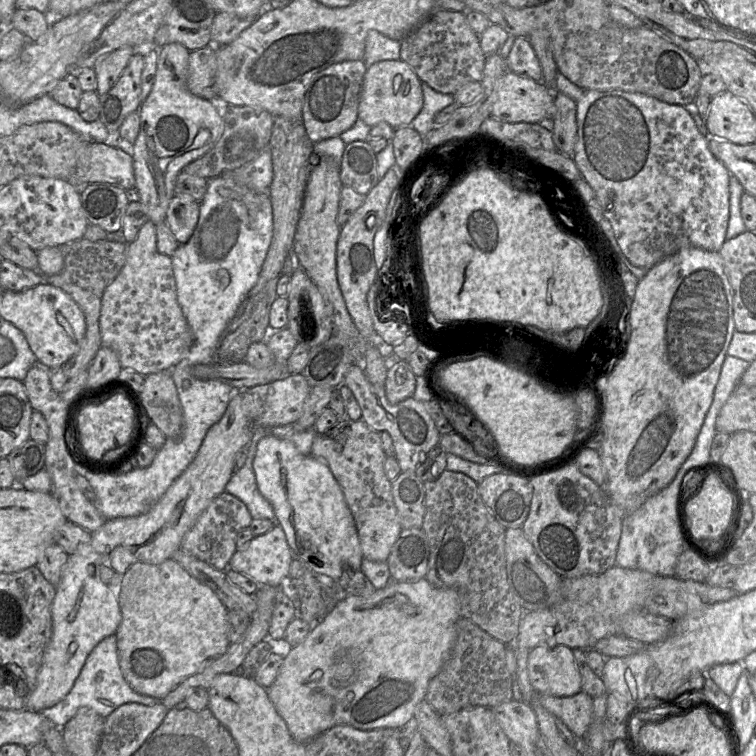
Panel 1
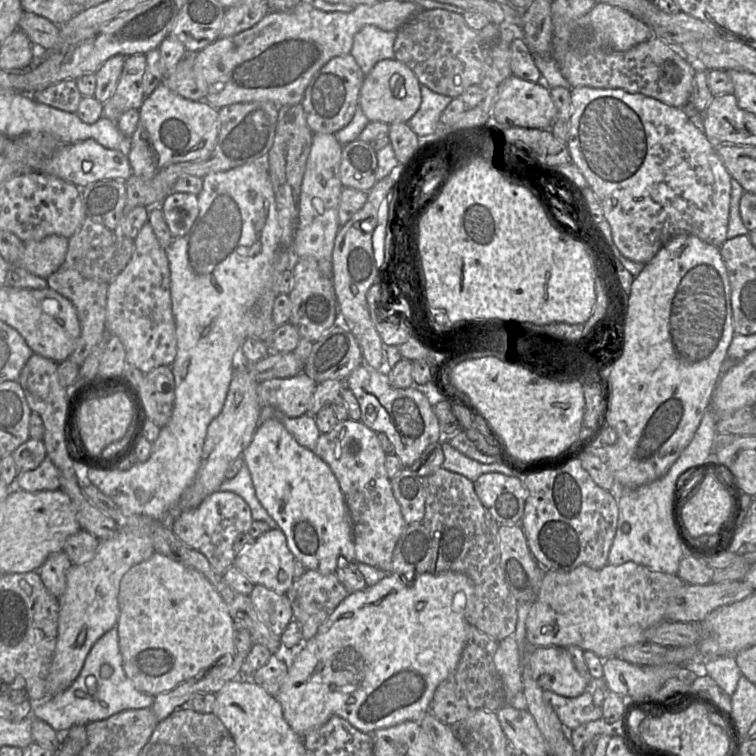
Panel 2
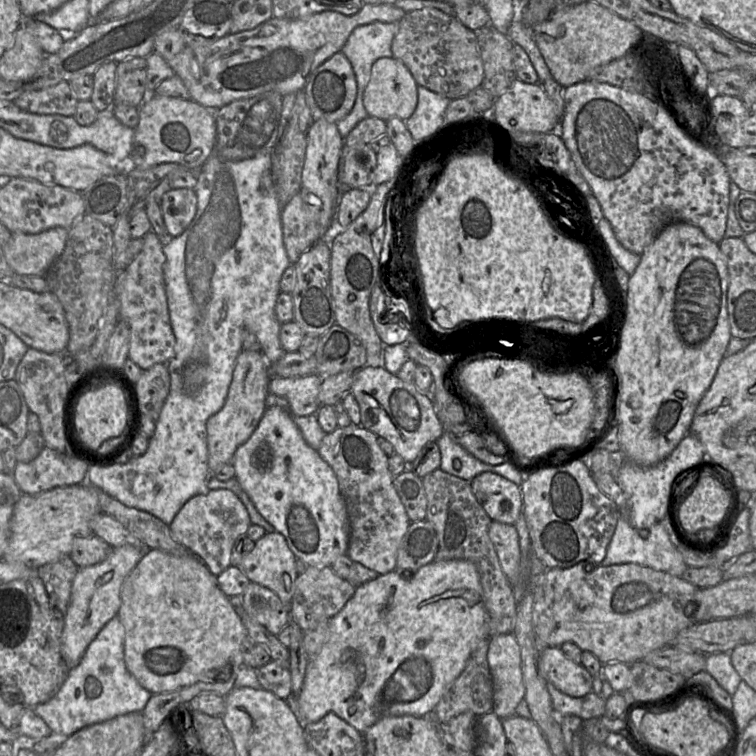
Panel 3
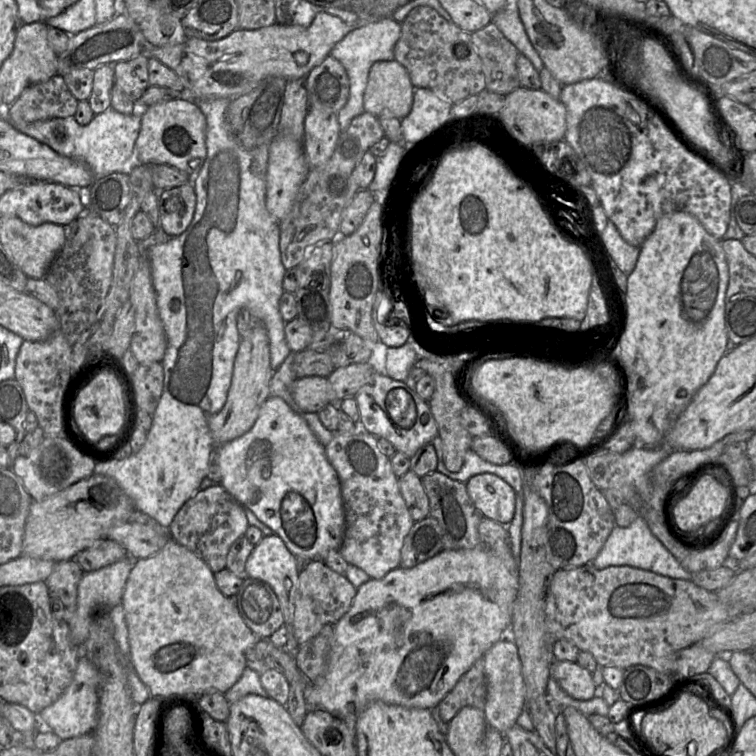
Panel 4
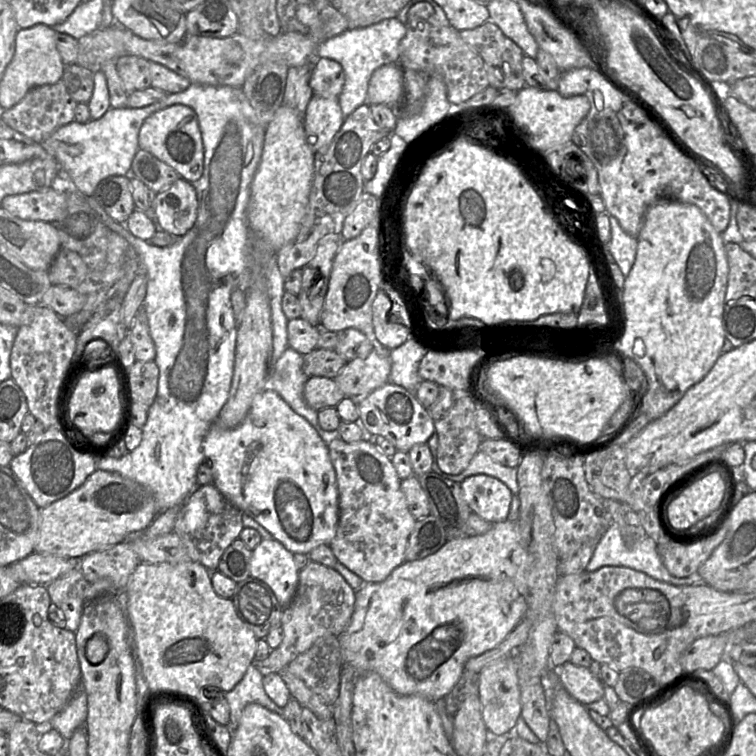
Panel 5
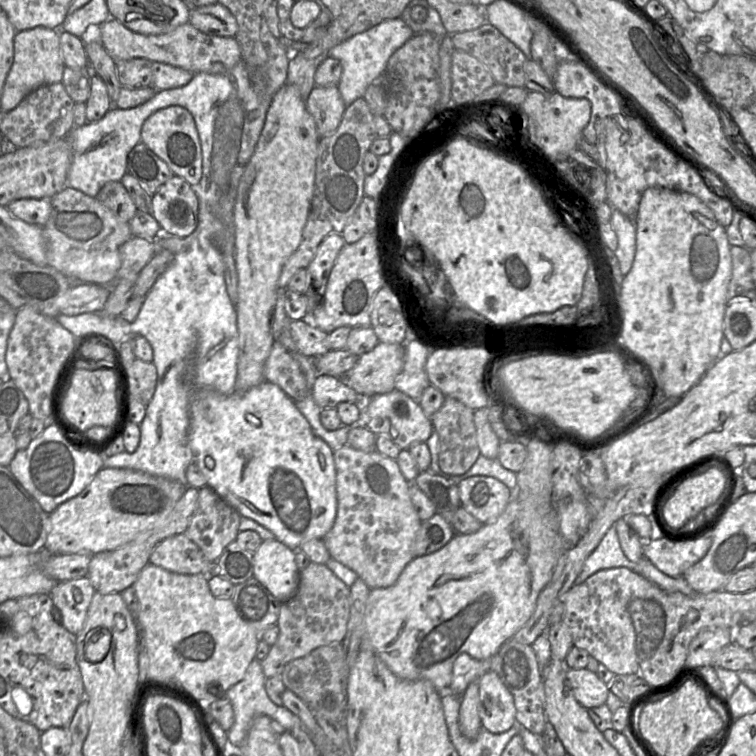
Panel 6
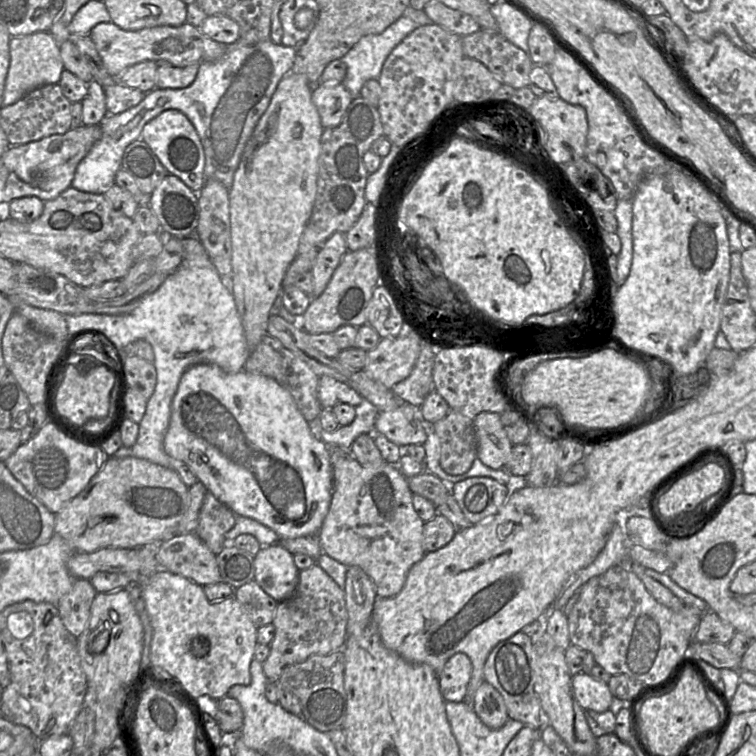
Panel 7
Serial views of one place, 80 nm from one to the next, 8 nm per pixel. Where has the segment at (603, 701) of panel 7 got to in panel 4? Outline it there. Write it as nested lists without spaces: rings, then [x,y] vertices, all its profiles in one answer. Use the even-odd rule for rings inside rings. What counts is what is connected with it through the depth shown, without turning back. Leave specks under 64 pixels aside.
[[[553,660],[550,677],[553,677],[569,696],[577,700],[590,700],[599,692],[592,673],[577,662]]]

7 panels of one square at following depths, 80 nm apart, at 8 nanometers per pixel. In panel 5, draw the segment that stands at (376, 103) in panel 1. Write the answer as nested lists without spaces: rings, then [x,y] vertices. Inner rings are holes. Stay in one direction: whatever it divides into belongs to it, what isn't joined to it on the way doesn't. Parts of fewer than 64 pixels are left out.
[[[397,64],[377,68],[369,81],[366,104],[398,108],[404,101],[403,69]]]

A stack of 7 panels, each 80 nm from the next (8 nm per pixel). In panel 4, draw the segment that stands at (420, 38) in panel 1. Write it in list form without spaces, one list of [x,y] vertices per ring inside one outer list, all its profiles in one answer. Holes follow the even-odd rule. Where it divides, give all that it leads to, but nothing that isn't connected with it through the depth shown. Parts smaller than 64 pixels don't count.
[[[417,6],[408,13],[401,23],[394,57],[407,70],[414,88],[430,88],[452,103],[486,89],[482,60],[472,43],[471,33],[447,21],[432,7]]]

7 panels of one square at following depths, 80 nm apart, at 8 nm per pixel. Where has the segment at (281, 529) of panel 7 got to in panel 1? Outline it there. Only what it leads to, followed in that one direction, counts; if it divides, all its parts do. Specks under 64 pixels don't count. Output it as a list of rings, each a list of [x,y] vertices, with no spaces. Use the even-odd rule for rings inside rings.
[[[265,436],[258,442],[253,469],[258,489],[271,503],[276,523],[284,530],[295,559],[335,581],[339,580],[345,566],[361,570],[364,556],[355,520],[340,485],[325,462],[302,454],[290,441]]]

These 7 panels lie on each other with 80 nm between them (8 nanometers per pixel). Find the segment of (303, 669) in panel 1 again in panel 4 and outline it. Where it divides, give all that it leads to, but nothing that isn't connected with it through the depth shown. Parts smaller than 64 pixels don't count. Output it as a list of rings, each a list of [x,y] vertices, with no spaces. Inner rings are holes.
[[[480,544],[468,549],[442,549],[433,557],[412,568],[397,567],[381,579],[370,579],[357,588],[356,595],[347,613],[334,624],[334,636],[330,652],[330,661],[325,675],[304,691],[309,709],[323,709],[345,722],[352,734],[356,733],[356,721],[360,713],[372,702],[382,701],[388,704],[408,708],[432,709],[451,691],[461,676],[473,663],[482,658],[486,651],[505,635],[509,635],[512,622],[513,604],[519,590],[519,570],[513,555],[496,556],[488,546]]]

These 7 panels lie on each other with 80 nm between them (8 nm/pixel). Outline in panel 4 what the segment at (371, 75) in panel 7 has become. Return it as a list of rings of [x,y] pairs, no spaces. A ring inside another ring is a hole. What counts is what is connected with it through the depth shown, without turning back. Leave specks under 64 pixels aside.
[[[383,17],[352,30],[330,51],[329,56],[332,56],[344,66],[349,79],[348,100],[337,113],[340,133],[349,126],[354,117],[365,111],[363,97],[368,82],[369,71],[377,61],[391,61],[395,59],[394,46],[400,35],[401,24],[392,17]]]

